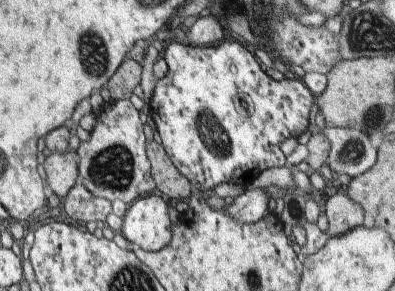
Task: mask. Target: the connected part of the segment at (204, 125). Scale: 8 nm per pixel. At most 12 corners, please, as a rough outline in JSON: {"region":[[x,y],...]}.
{"region":[[237,40],[165,46],[148,103],[193,187],[287,166],[315,97]]}

